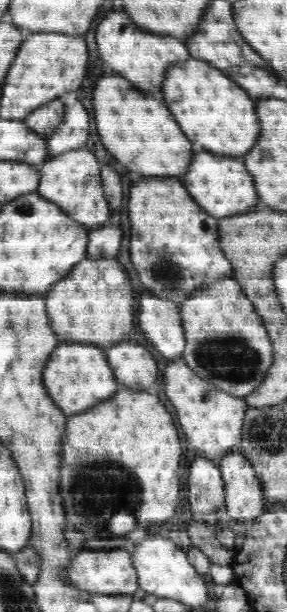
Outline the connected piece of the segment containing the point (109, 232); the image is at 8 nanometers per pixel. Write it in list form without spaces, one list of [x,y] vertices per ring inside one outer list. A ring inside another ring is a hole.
[[[117,220],[90,231],[87,258],[114,258],[120,252],[123,232]]]

